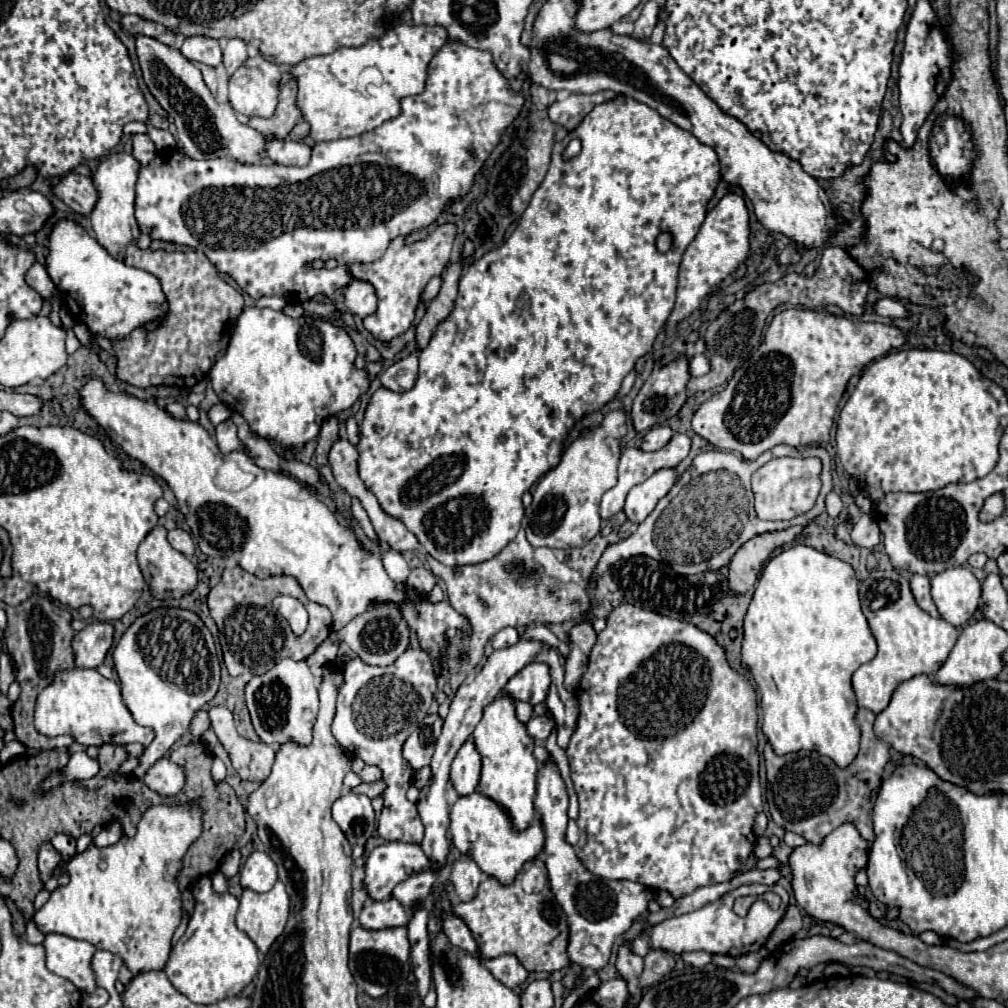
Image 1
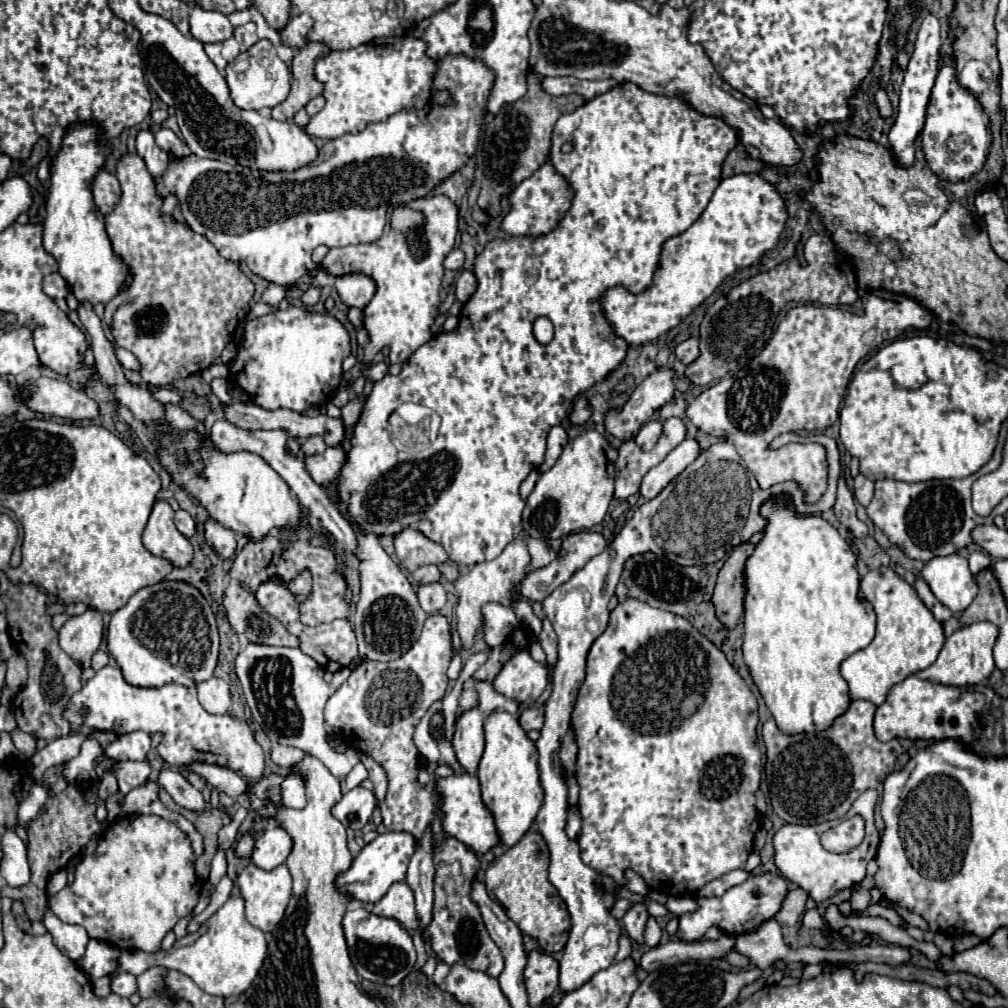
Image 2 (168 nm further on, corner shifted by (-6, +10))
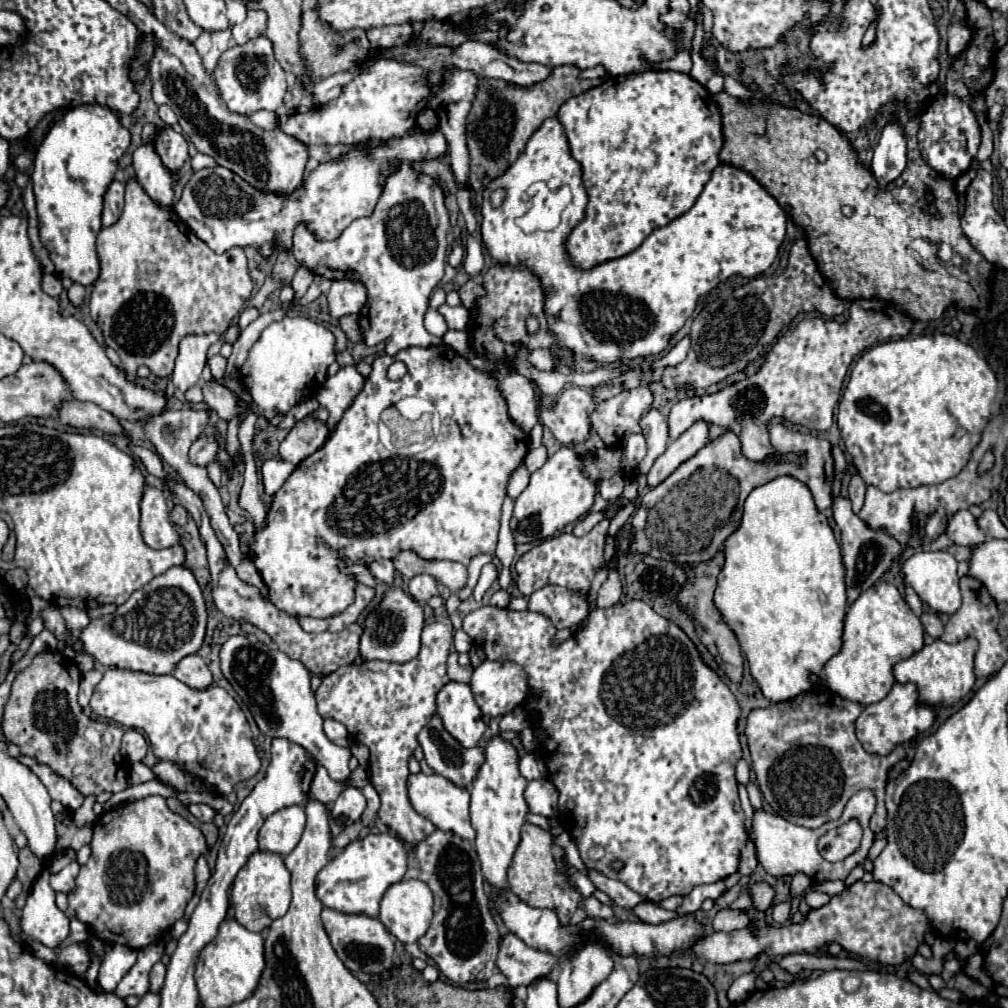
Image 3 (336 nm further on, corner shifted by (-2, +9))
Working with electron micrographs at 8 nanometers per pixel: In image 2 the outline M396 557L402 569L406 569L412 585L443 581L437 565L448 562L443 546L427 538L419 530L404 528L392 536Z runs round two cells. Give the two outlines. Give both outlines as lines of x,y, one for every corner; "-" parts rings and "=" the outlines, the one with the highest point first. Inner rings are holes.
407,527
402,532
394,534
392,538
396,557
402,569
406,569
408,574
420,566
441,565
449,560
443,546
433,542
419,530
=
428,564
425,566
420,566
413,573
409,574
410,581
412,585
416,586
418,583
429,584
436,583
438,581
443,581
442,574
439,572
437,565

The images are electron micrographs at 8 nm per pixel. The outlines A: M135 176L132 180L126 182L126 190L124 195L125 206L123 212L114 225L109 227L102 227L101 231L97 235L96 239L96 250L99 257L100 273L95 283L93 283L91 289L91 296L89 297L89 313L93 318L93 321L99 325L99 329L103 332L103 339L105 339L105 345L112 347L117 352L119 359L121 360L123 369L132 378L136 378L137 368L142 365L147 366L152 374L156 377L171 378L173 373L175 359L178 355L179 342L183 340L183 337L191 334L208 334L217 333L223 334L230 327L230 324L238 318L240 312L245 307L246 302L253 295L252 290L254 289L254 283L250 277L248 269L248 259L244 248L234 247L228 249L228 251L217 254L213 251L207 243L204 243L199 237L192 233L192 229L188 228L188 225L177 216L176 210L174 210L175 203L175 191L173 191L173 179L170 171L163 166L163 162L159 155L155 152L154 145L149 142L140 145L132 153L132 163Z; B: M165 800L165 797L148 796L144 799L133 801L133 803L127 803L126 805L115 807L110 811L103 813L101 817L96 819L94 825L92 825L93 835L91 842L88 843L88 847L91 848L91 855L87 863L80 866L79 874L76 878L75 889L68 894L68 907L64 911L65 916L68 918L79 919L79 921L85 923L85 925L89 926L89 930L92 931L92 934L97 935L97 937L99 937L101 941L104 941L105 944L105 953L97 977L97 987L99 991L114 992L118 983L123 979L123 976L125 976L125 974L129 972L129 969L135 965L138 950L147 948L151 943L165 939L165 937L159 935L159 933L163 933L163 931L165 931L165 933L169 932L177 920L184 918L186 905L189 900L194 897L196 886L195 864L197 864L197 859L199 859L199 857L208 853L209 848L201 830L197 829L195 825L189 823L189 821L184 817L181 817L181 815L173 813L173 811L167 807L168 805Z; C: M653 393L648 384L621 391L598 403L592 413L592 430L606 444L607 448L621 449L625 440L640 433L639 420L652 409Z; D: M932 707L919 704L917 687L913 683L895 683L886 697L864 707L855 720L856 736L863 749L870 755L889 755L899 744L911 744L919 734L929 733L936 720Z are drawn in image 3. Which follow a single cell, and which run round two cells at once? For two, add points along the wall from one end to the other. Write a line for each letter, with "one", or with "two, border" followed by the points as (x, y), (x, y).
A: two, border (136, 178), (138, 184), (158, 204), (173, 208)
B: two, border (105, 945), (107, 943), (120, 943), (137, 950)
C: one
D: one

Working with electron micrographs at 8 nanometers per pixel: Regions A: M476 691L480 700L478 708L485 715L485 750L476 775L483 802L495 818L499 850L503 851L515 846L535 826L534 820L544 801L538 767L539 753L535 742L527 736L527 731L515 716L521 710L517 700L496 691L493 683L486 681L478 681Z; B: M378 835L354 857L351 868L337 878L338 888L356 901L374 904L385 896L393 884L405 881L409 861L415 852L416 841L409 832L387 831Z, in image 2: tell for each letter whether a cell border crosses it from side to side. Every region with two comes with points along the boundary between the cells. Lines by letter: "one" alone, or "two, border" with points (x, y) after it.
A: two, border (514, 715), (509, 711), (494, 710), (485, 716)
B: one

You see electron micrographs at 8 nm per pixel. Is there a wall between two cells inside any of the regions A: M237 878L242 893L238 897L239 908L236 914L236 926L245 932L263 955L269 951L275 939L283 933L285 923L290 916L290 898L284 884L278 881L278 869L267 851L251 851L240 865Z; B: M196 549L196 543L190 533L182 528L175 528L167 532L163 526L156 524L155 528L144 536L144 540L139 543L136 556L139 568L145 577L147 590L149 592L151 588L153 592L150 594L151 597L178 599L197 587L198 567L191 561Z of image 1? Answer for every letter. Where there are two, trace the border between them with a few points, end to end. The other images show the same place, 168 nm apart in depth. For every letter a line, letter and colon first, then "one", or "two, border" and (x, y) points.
A: two, border (277, 880), (266, 891), (257, 892), (246, 887), (242, 889)
B: two, border (168, 532), (167, 540), (190, 560)

